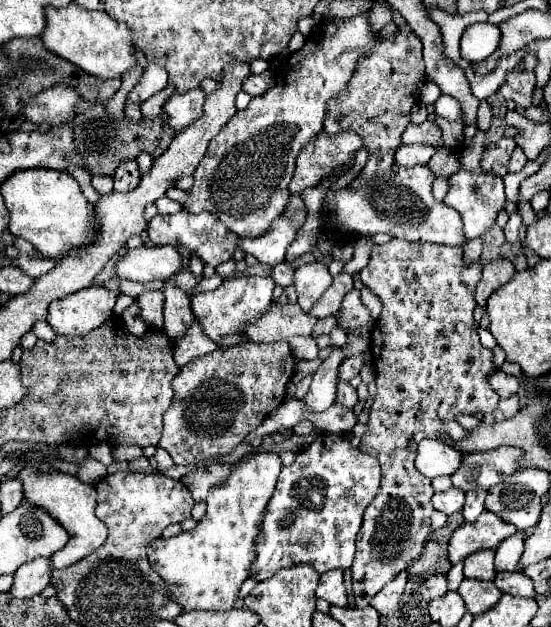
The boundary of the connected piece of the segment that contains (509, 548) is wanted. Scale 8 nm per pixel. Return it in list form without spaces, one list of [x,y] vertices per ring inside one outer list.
[[[516,532],[496,548],[496,572],[518,572],[520,570],[520,556],[524,550],[524,534]]]

